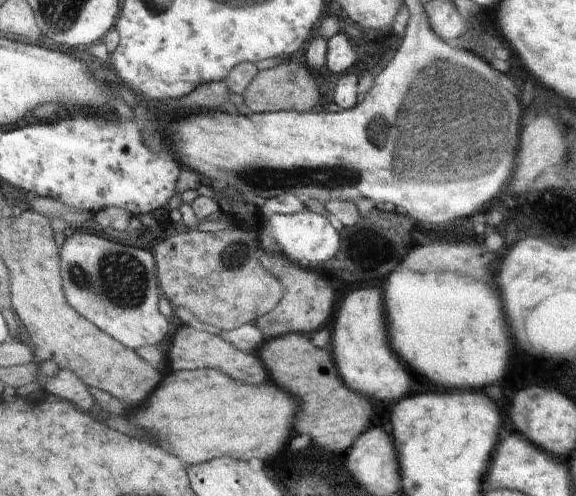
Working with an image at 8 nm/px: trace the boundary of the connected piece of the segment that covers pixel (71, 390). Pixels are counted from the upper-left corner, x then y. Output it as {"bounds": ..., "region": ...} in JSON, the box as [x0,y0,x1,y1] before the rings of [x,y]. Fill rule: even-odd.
{"bounds":[41,369,96,410],"region":[[[64,369],[53,378],[43,378],[41,386],[58,398],[68,398],[69,401],[78,402],[84,410],[92,410],[96,406],[96,398],[90,386],[86,386],[86,382],[70,370]]]}

